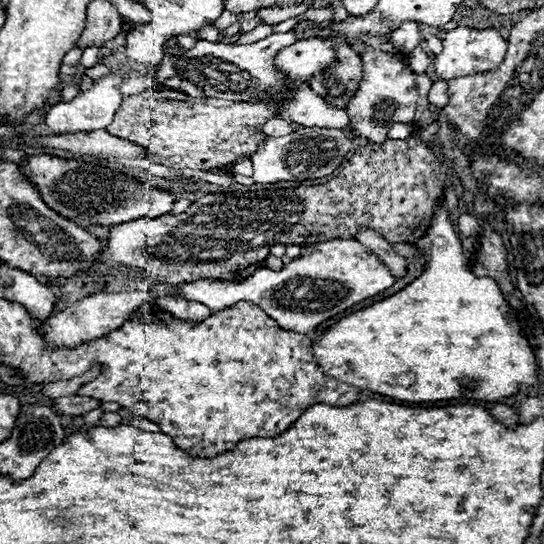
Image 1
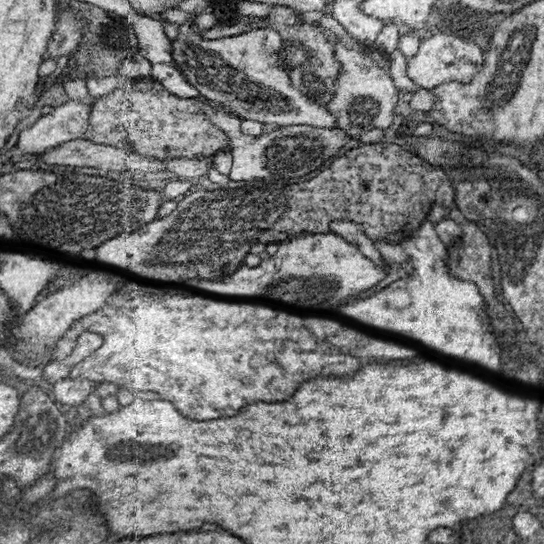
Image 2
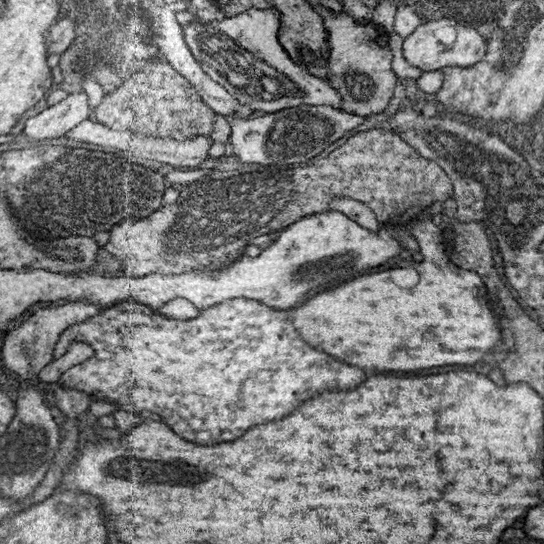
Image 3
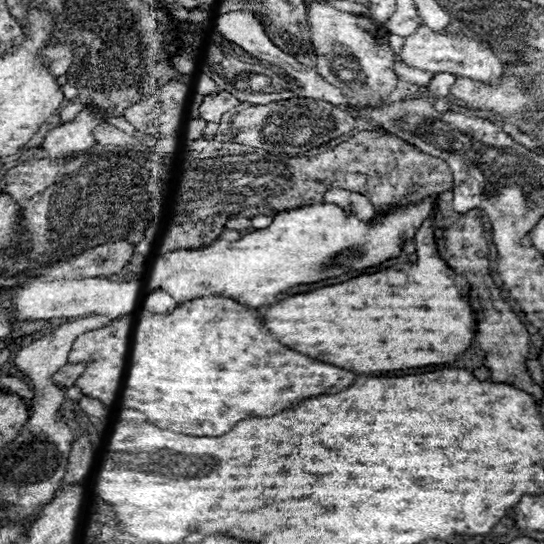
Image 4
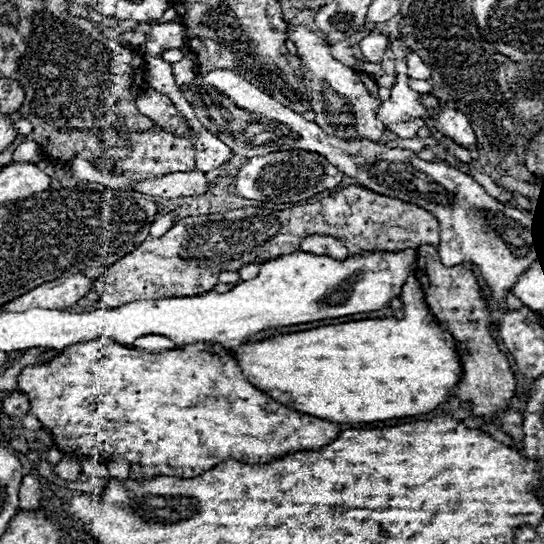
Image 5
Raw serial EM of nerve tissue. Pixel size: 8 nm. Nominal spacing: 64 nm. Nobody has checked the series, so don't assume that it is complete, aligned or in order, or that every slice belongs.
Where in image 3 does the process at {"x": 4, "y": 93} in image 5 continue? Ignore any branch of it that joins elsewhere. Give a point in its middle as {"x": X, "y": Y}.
{"x": 64, "y": 32}

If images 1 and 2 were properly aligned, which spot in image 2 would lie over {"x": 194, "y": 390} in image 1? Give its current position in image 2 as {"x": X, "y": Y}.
{"x": 188, "y": 354}

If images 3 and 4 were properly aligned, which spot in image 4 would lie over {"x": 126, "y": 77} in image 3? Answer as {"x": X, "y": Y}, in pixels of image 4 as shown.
{"x": 146, "y": 84}

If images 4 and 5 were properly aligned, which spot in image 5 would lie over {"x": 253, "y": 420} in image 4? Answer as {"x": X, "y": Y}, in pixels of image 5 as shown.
{"x": 231, "y": 465}

